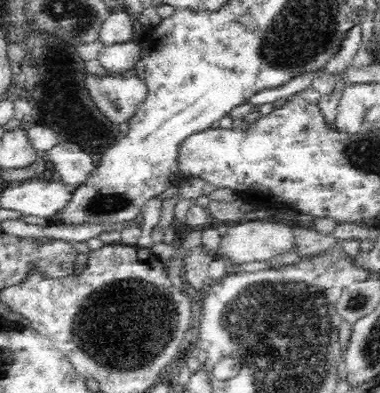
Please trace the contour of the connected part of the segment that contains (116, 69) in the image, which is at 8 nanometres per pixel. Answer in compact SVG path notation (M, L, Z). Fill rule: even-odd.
M136 42L104 45L98 54L98 60L108 70L108 74L122 75L123 72L133 68L141 58L141 45Z

